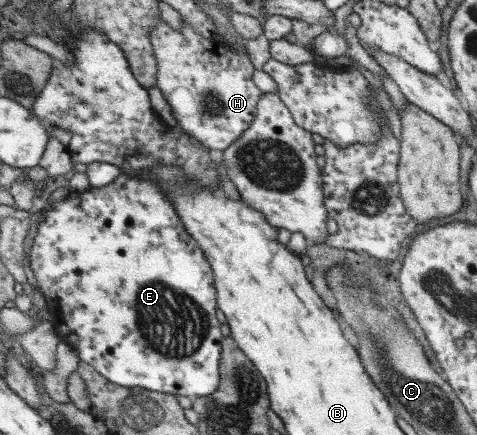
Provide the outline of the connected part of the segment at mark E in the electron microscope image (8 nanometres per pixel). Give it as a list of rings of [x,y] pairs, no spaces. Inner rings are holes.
[[[123,174],[108,186],[94,186],[82,192],[71,192],[63,201],[57,201],[44,214],[39,223],[37,235],[33,238],[30,249],[30,267],[37,280],[38,288],[44,294],[46,307],[54,320],[54,326],[69,345],[72,345],[84,363],[90,364],[110,383],[122,387],[136,388],[145,391],[166,392],[190,398],[202,398],[218,392],[222,384],[221,376],[221,342],[225,338],[220,330],[220,320],[216,316],[219,304],[215,274],[198,241],[186,230],[179,220],[179,214],[173,202],[165,195],[165,190],[158,181],[144,180],[136,176]]]

